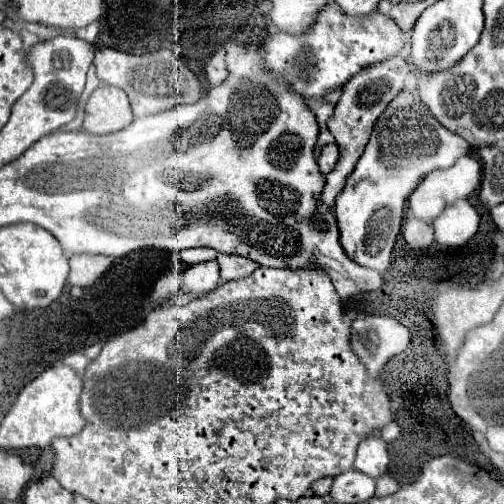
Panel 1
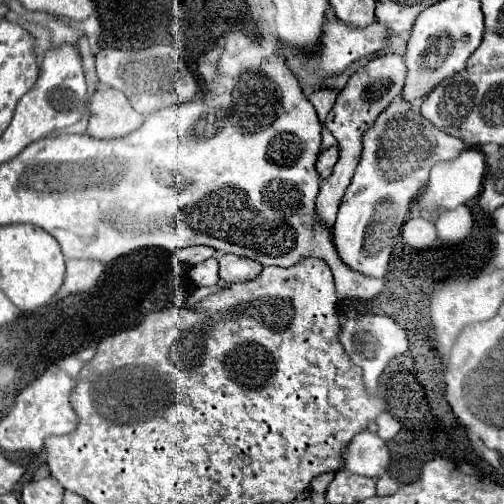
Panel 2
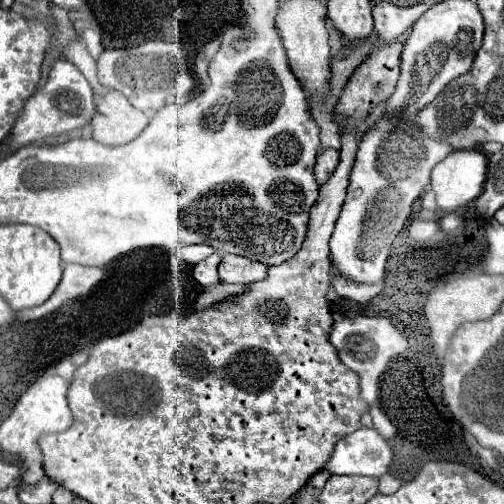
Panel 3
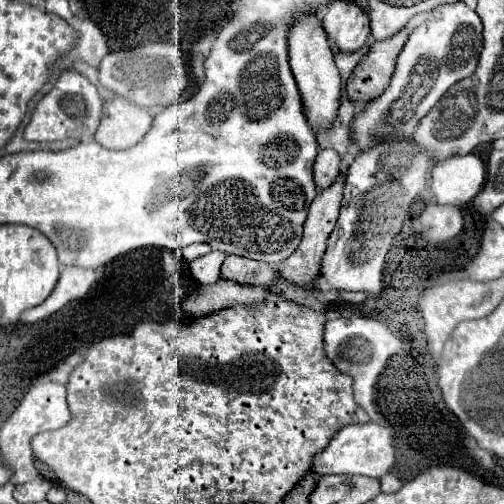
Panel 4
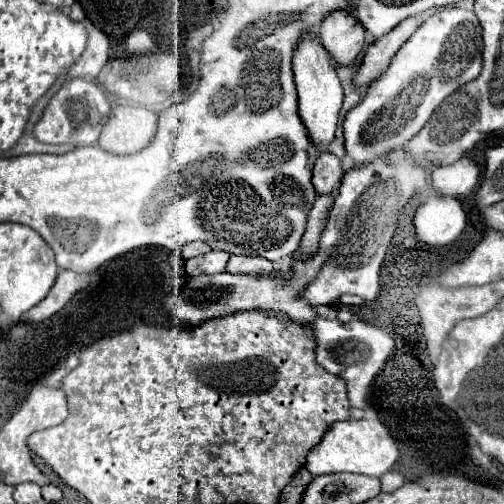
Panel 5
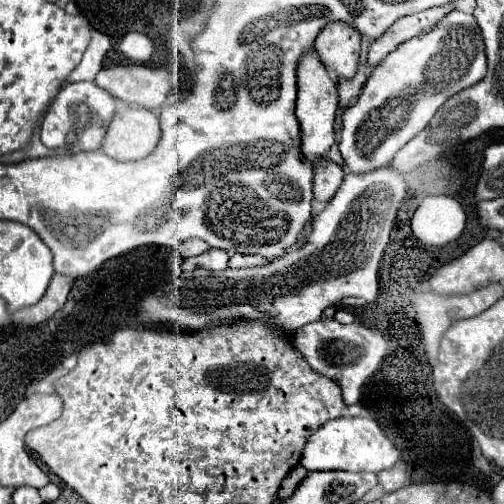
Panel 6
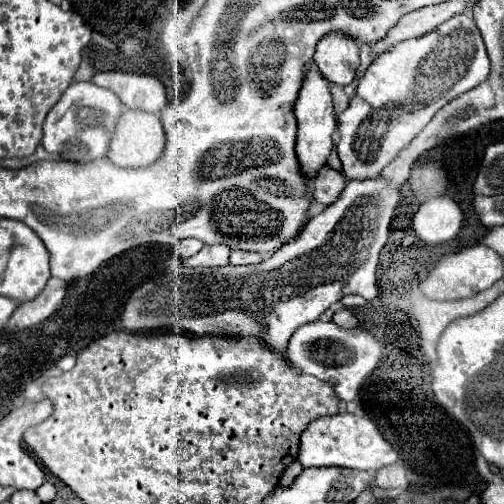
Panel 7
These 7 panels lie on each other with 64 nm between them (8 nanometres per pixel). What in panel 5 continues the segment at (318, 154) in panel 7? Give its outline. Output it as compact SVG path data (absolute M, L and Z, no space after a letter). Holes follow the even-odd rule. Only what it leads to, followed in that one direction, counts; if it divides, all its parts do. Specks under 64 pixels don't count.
M304 34L302 40L298 40L294 58L292 58L292 70L294 70L296 88L298 88L300 118L306 126L312 142L326 146L334 140L338 112L340 112L342 100L344 100L344 90L342 90L340 78L336 74L336 68L332 66L332 58L324 52L324 48L320 48L320 40L316 40L316 36Z

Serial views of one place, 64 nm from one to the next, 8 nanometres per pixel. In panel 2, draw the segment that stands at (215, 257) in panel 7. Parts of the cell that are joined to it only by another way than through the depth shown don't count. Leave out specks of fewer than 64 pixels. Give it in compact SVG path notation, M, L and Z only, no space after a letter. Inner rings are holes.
M210 258L206 262L200 262L196 266L190 268L188 272L188 278L192 280L194 286L214 286L218 284L218 260L216 258Z

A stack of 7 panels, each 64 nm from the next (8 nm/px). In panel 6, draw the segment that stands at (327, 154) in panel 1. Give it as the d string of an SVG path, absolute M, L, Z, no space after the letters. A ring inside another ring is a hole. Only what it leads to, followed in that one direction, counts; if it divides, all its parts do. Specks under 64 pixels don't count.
M318 160L314 166L314 198L318 202L328 202L336 194L338 186L342 184L344 172L342 168L332 160Z

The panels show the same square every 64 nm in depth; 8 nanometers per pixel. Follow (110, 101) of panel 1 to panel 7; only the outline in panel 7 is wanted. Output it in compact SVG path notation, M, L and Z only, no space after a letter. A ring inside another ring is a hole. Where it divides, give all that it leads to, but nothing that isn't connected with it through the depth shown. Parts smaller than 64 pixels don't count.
M126 110L116 122L108 158L116 166L140 168L156 162L164 150L166 134L158 114Z

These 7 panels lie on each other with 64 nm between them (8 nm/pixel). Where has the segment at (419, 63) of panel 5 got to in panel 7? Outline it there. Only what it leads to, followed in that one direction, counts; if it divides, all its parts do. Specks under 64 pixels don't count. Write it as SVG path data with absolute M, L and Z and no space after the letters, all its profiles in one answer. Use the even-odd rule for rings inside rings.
M456 14L434 32L410 38L378 56L358 82L356 96L338 116L338 156L346 178L366 180L378 176L402 148L452 98L476 88L490 74L490 60L474 18Z

